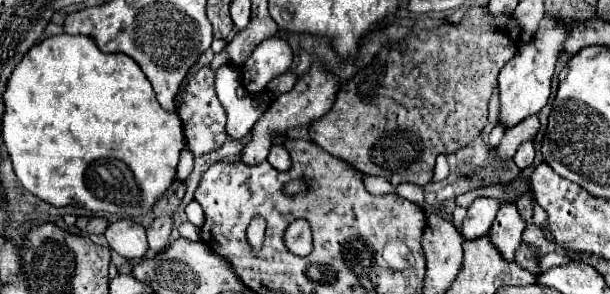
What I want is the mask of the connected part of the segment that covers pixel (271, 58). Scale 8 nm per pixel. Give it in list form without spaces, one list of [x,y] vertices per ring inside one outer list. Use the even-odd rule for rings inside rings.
[[[280,37],[264,39],[248,57],[242,67],[242,83],[248,93],[264,91],[266,83],[282,73],[286,73],[292,65],[294,53],[288,41]]]

